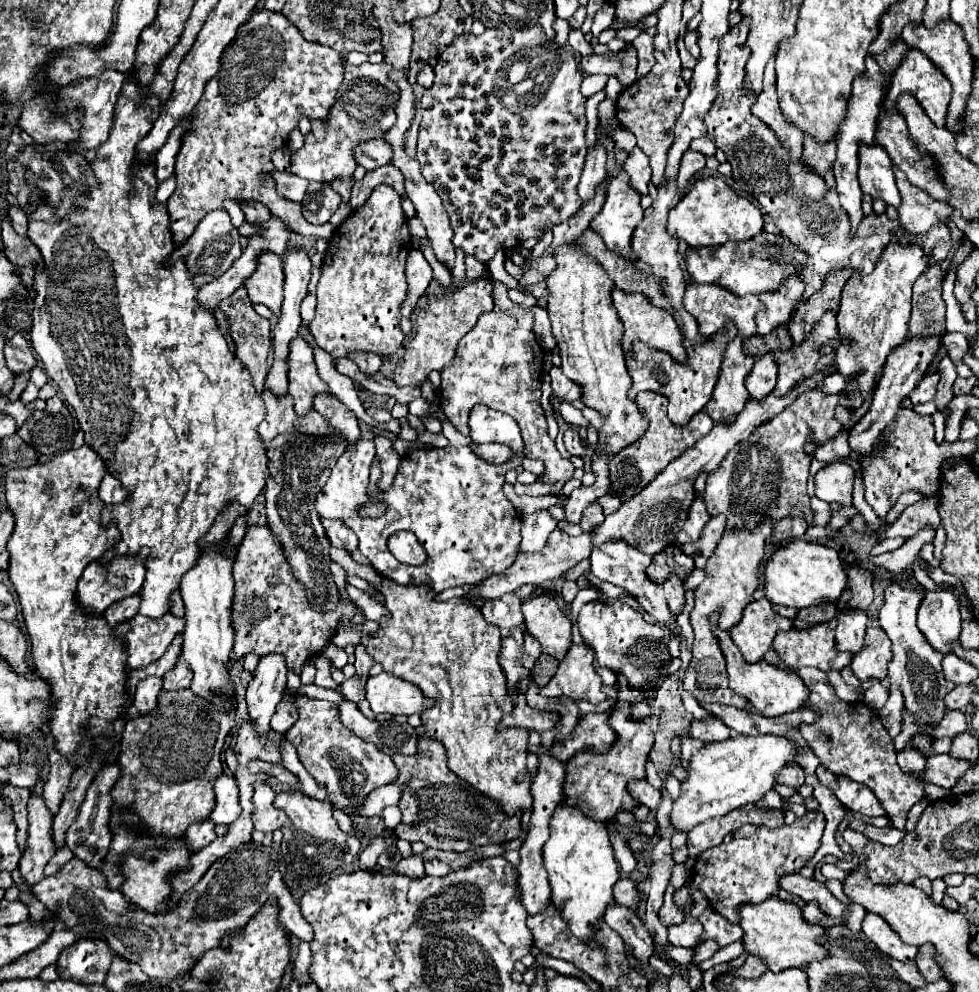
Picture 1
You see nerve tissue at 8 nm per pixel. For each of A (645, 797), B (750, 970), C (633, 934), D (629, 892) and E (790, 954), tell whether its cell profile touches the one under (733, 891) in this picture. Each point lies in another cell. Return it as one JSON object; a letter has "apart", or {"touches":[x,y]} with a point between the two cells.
{"A":"apart","B":"apart","C":"apart","D":"apart","E":{"touches":[752,903]}}

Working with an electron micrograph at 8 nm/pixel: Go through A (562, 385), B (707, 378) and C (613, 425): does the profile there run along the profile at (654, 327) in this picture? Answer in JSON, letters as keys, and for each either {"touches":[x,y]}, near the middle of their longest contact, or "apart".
{"A":"apart","B":{"touches":[663,351]},"C":{"touches":[619,319]}}

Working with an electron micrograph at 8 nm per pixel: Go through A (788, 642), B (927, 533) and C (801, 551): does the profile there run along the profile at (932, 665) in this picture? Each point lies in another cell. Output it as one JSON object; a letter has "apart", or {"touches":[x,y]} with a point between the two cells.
{"A":"apart","B":{"touches":[902,571]},"C":"apart"}

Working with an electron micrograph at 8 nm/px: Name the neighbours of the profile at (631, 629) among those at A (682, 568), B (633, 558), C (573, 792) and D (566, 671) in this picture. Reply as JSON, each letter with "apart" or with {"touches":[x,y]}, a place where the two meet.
{"A":"apart","B":{"touches":[662,626]},"C":{"touches":[629,683]},"D":{"touches":[591,648]}}

